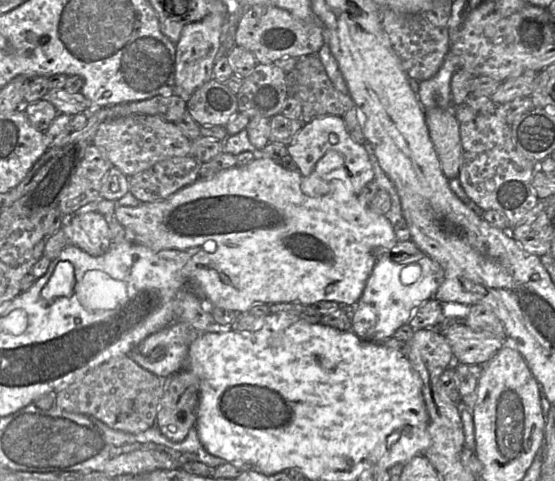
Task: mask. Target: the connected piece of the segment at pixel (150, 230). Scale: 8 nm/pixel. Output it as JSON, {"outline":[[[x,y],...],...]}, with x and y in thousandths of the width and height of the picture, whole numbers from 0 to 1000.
{"outline":[[[479,326],[459,328],[443,345],[422,345],[400,353],[375,372],[355,372],[299,414],[281,420],[256,420],[247,430],[211,426],[205,451],[232,482],[232,501],[263,511],[274,520],[321,518],[341,528],[335,551],[335,580],[350,582],[366,601],[375,620],[377,638],[386,634],[440,649],[463,632],[497,632],[503,628],[539,628],[562,632],[571,626],[604,626],[611,632],[640,632],[649,620],[659,584],[679,545],[672,520],[681,514],[701,520],[717,503],[710,476],[694,447],[672,441],[663,426],[645,416],[645,405],[625,393],[620,378],[602,372],[595,378],[595,399],[559,410],[542,393],[544,366],[537,356],[521,356],[494,333]]]}

